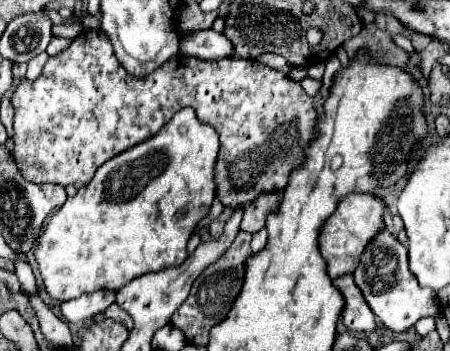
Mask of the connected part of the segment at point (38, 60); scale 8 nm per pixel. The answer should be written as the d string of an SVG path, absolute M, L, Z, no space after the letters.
M42 52L42 54L38 54L36 58L32 58L30 62L28 62L28 72L26 72L26 78L28 80L36 80L40 74L42 74L42 68L44 68L44 64L46 64L46 60L48 60L50 56L46 54L46 52Z

